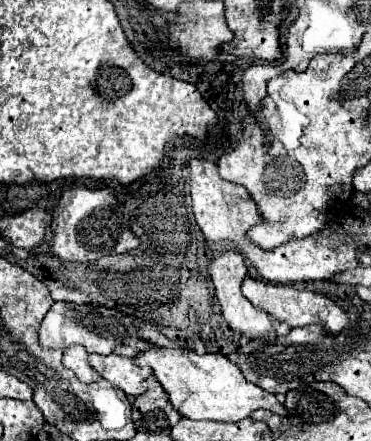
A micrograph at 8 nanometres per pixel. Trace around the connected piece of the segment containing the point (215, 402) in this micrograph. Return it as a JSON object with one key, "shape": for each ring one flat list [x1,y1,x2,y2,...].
{"shape":[[153,346,149,350,141,350,133,362,137,366,153,368,155,378,169,394,171,404,177,408,181,416,189,420,239,422,243,418,249,418,249,414,259,408,271,410,275,414,285,414,285,408,277,400,277,396,247,382,241,370,227,356,209,354,209,352,197,354,195,350,187,350,187,348]]}

